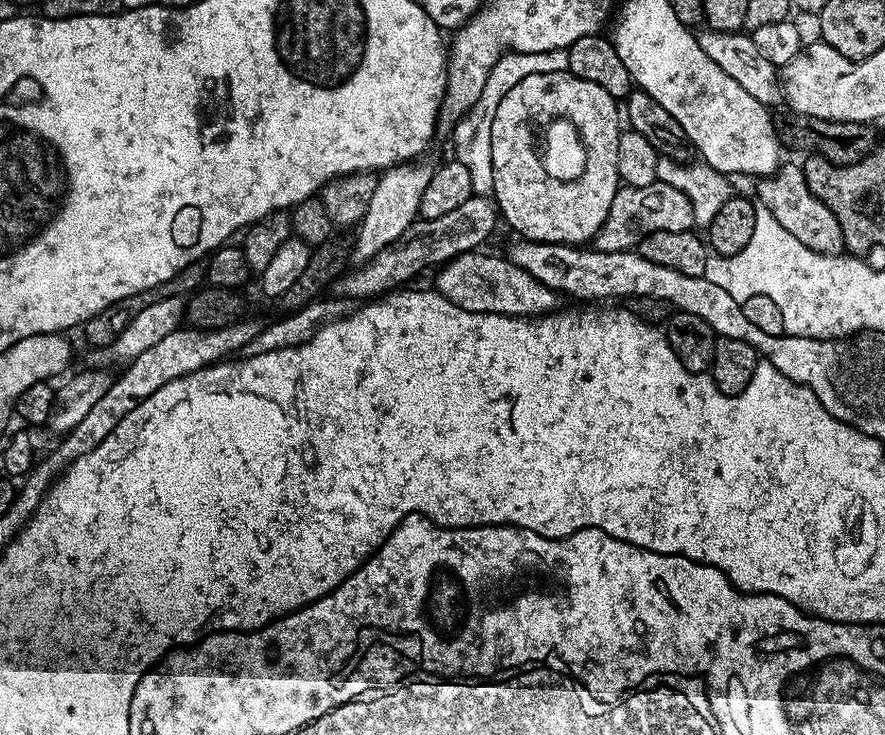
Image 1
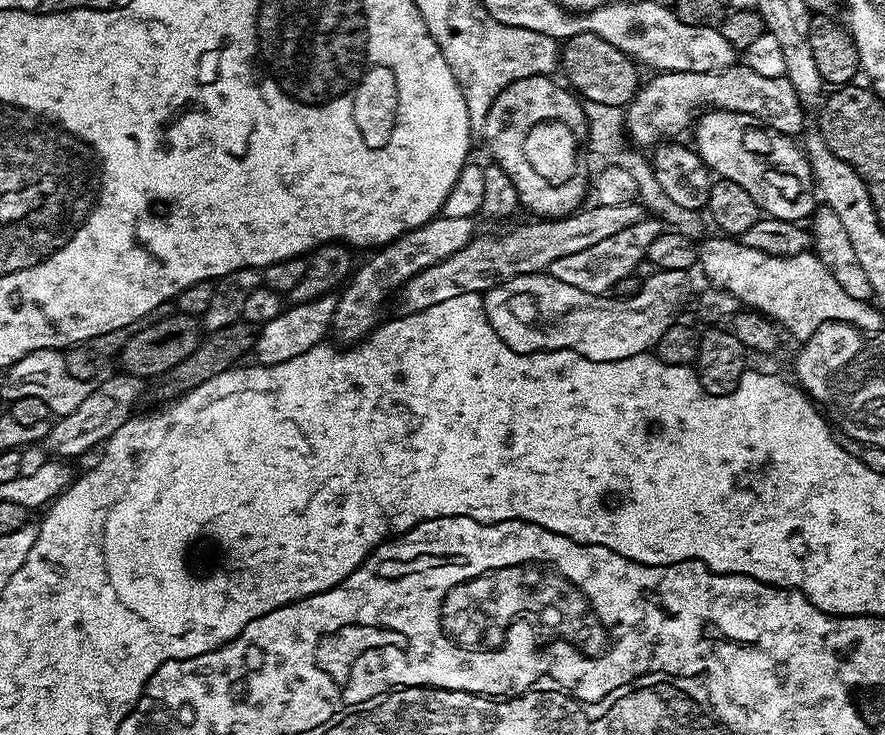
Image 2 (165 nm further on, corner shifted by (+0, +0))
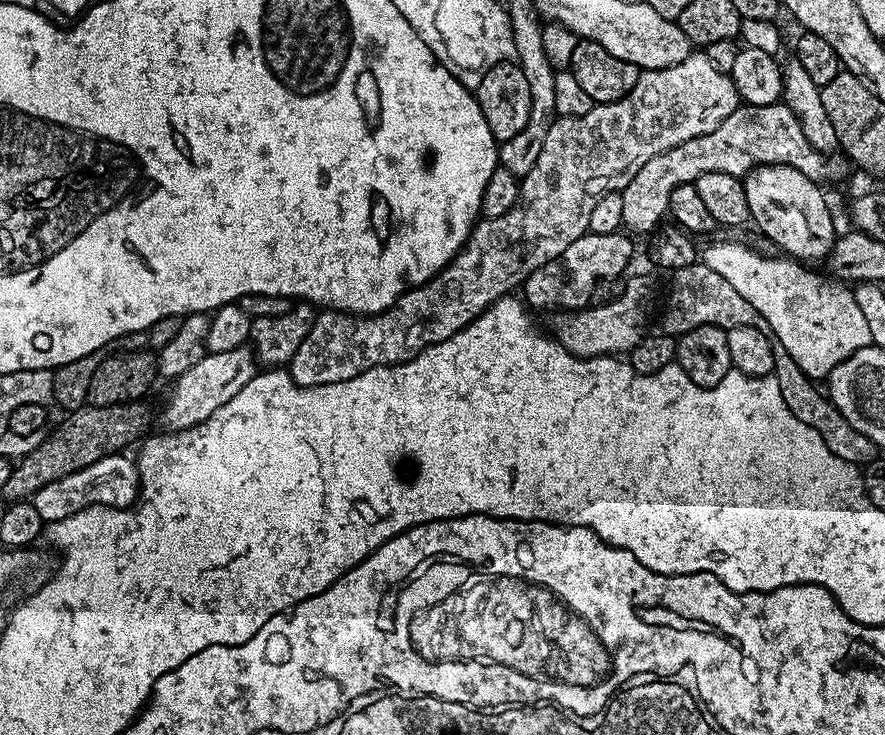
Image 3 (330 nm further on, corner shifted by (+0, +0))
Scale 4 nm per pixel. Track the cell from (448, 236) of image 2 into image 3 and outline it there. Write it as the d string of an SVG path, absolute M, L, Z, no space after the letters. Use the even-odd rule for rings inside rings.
M696 50L674 66L641 71L634 90L630 90L620 100L609 104L593 103L592 109L581 116L557 118L550 130L546 130L546 139L542 151L538 153L538 162L534 162L534 170L530 170L530 174L521 179L520 199L515 208L502 218L481 219L477 222L472 227L468 241L451 264L447 264L426 283L409 288L393 308L387 308L385 312L378 312L374 316L353 316L335 310L321 311L314 326L310 326L310 334L306 334L302 346L298 346L290 362L292 380L304 388L342 382L362 374L367 368L377 368L380 364L402 364L417 356L422 348L458 334L467 324L476 321L499 296L515 293L523 285L524 279L534 274L534 270L546 266L551 260L557 260L562 250L570 246L570 242L584 235L588 231L590 210L594 210L594 202L598 202L598 198L611 192L623 192L634 174L638 174L638 170L642 170L650 158L682 142L690 142L690 138L710 134L714 126L721 124L741 104L731 75L718 70L718 66L710 62L707 54Z

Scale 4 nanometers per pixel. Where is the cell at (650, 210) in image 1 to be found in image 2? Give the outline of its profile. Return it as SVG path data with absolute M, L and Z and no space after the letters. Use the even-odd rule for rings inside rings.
M645 218L634 222L634 226L626 226L626 230L619 231L614 234L614 238L605 238L603 242L596 243L595 246L589 246L586 250L578 250L578 254L566 254L566 258L557 258L555 262L550 262L547 273L554 278L558 278L567 285L574 286L575 289L584 290L589 294L598 295L600 293L611 293L612 287L616 282L626 278L628 275L637 271L639 264L645 263L648 251L650 250L650 242L654 242L654 238L658 238L662 231L662 225L656 220Z

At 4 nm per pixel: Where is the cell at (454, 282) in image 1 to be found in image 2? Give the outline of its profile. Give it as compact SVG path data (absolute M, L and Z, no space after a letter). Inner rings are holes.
M657 269L642 281L639 292L628 298L608 294L589 294L584 290L561 282L548 273L519 275L502 286L492 287L483 293L487 321L498 334L499 340L515 353L549 352L550 349L570 349L591 361L621 361L642 352L651 351L658 339L666 334L670 326L680 319L692 294L692 280L689 271L662 271Z

